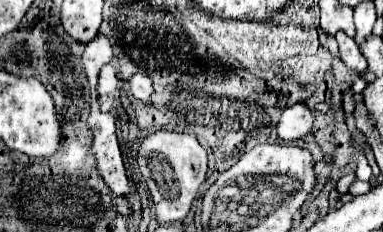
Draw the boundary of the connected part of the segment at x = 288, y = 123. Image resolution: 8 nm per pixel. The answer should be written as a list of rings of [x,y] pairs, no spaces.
[[[296,103],[292,107],[286,107],[280,115],[280,121],[276,125],[278,137],[284,141],[294,141],[304,137],[312,129],[312,113],[304,103]]]

